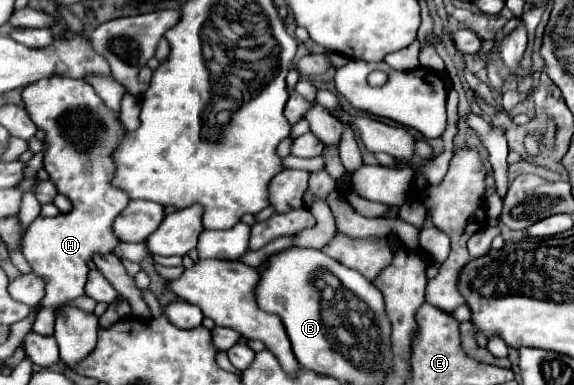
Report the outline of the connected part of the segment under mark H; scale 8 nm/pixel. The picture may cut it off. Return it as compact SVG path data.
M59 76L37 80L25 86L23 102L31 120L47 134L45 140L49 146L45 152L45 170L58 193L66 195L73 203L69 214L55 218L37 216L21 236L21 252L31 266L31 272L47 280L41 306L57 306L83 294L91 254L111 252L119 242L113 236L111 224L127 206L129 198L109 182L113 174L111 154L125 126L105 108L93 86L85 80Z

